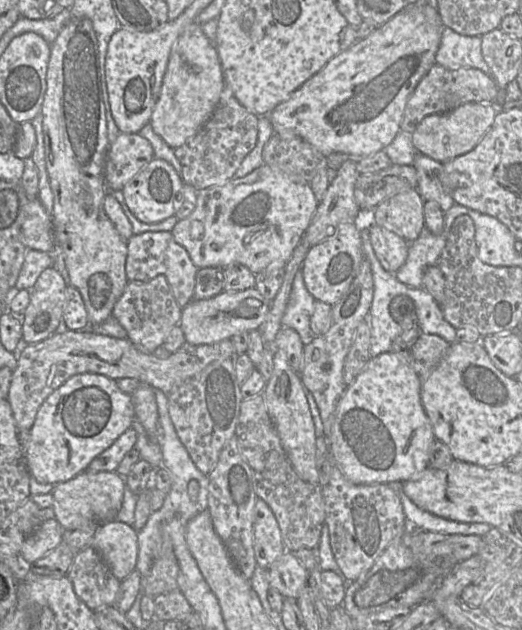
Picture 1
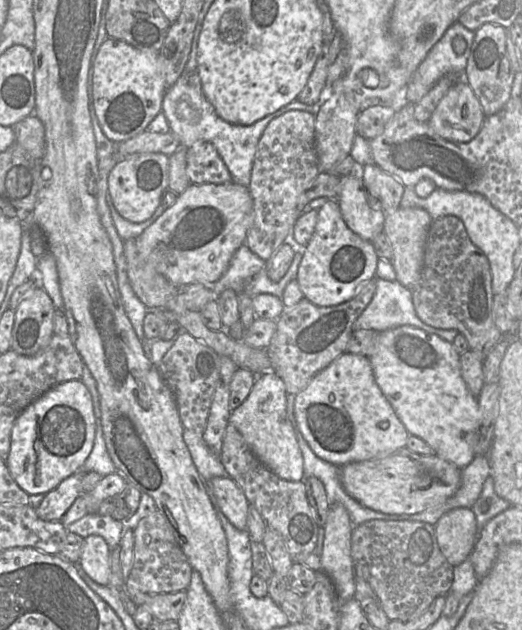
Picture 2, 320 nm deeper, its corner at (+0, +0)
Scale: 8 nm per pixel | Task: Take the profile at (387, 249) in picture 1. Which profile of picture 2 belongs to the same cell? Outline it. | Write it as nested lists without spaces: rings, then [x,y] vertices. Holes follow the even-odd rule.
[[[359,173],[341,177],[336,200],[347,226],[362,239],[371,242],[383,233],[386,213],[366,190]]]

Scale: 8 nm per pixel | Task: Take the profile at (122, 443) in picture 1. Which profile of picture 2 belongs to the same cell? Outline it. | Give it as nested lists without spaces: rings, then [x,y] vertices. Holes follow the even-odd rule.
[[[76,472],[46,493],[40,505],[35,508],[37,516],[44,521],[61,521],[66,511],[82,493],[81,478],[84,473],[87,472]]]

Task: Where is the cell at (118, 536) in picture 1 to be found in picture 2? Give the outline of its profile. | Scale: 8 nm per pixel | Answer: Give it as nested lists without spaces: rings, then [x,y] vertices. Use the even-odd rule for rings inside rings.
[[[100,535],[84,538],[79,565],[97,584],[109,586],[111,549]]]

